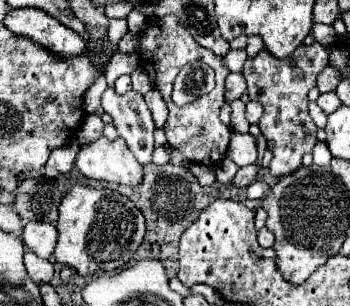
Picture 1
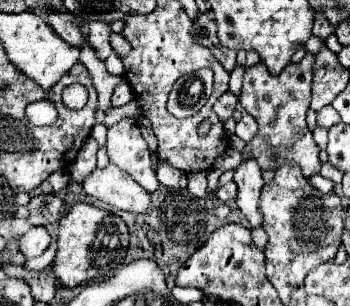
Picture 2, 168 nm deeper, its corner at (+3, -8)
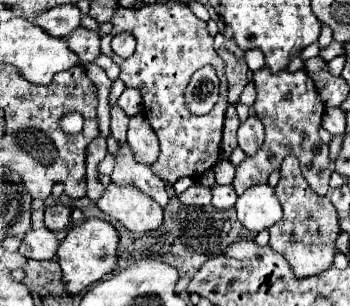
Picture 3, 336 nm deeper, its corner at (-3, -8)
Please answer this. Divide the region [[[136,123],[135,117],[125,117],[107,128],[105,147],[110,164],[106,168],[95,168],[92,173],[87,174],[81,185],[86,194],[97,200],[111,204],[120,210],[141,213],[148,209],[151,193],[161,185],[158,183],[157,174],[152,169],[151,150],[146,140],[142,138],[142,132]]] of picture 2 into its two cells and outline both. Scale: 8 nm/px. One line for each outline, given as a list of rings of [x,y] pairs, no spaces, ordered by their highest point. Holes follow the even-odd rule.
[[[125,117],[107,128],[107,156],[110,163],[128,172],[142,189],[152,193],[161,185],[152,169],[151,150],[136,123],[135,117]]]
[[[112,163],[106,168],[95,168],[81,185],[86,194],[120,210],[141,213],[150,205],[151,193],[142,189],[128,172]]]

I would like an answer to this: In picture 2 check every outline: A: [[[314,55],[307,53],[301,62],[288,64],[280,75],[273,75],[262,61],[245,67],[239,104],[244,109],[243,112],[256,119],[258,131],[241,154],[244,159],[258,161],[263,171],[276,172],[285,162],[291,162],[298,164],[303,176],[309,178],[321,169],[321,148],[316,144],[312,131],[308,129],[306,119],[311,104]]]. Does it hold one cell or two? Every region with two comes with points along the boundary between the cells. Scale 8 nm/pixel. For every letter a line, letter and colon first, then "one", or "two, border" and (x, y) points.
A: one

